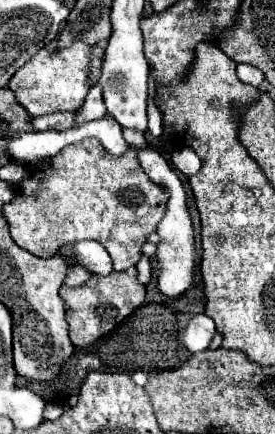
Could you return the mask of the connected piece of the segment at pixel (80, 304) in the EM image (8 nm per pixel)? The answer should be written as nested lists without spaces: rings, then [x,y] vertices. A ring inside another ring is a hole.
[[[137,269],[111,273],[107,277],[93,275],[87,283],[79,287],[61,287],[59,295],[65,303],[65,319],[69,323],[71,343],[79,349],[91,347],[99,337],[107,335],[115,325],[119,325],[127,315],[131,315],[145,301],[145,287],[137,281]]]

